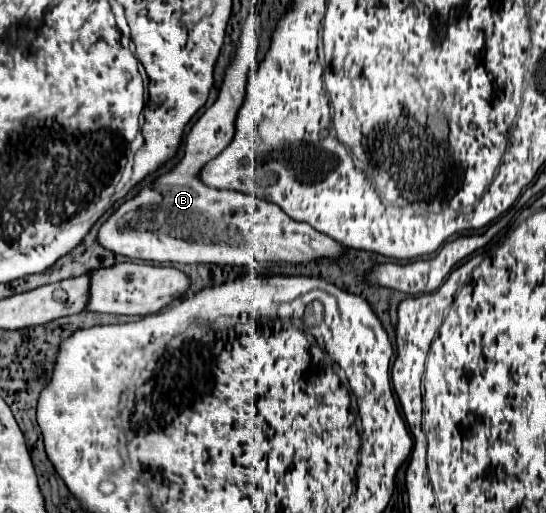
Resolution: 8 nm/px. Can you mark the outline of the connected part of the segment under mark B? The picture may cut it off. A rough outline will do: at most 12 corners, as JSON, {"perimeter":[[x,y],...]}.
{"perimeter":[[255,28],[183,158],[97,242],[133,260],[307,262],[343,246],[277,204],[195,176],[235,132]]}

